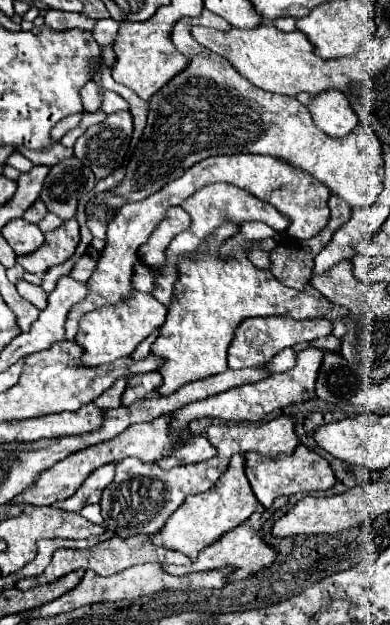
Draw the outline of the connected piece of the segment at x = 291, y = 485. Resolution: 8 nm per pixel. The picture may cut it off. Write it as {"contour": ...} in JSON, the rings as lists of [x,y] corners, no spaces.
{"contour":[[[299,444],[295,448],[295,454],[291,456],[263,456],[263,454],[245,454],[247,462],[245,462],[245,472],[247,478],[251,482],[251,488],[257,496],[257,500],[269,508],[273,504],[275,498],[279,496],[291,496],[291,494],[305,494],[305,492],[313,492],[313,490],[329,490],[335,484],[335,474],[329,466],[329,462],[317,454],[311,452],[309,448],[305,448],[303,444]]]}

